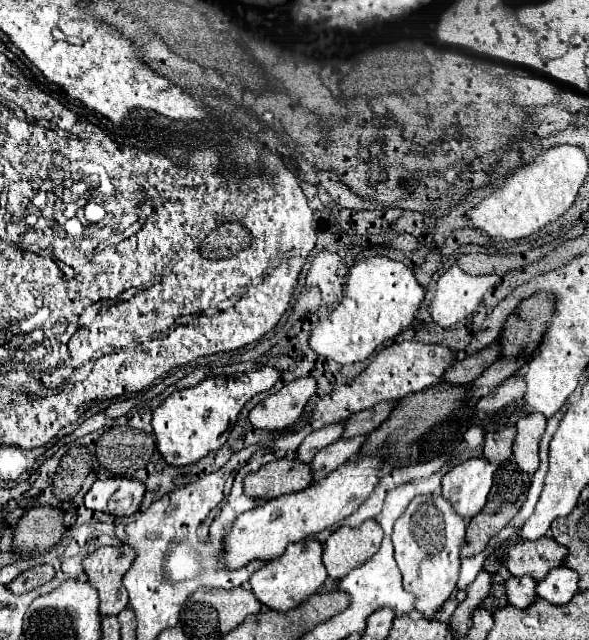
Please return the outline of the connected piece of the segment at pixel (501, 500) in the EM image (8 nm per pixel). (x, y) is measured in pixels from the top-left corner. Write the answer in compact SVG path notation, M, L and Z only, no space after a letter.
M509 459L509 461L505 461L505 463L499 465L497 475L495 475L495 481L493 481L493 487L489 491L489 499L487 499L483 511L477 517L473 517L469 521L469 525L467 525L467 537L465 537L465 543L461 547L461 557L473 557L473 555L481 553L487 547L489 539L495 537L519 513L521 505L527 499L529 481L531 481L529 475L523 473L513 459Z

